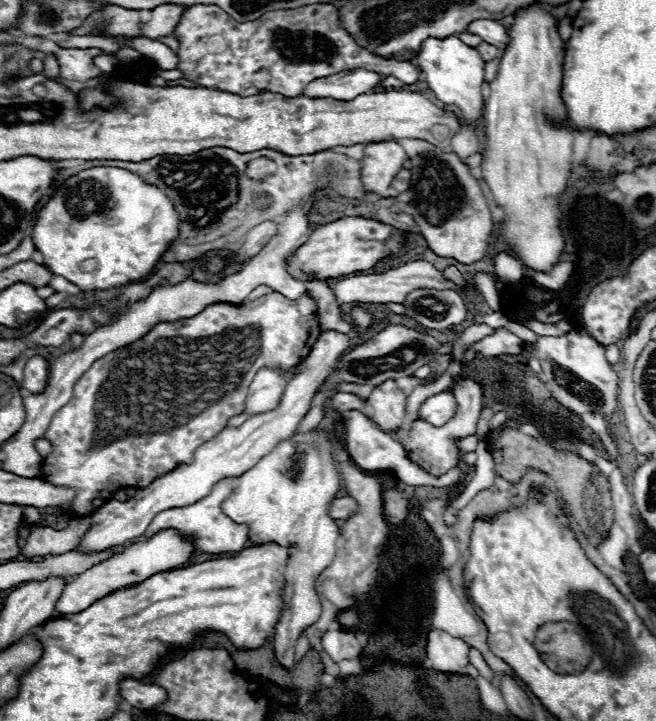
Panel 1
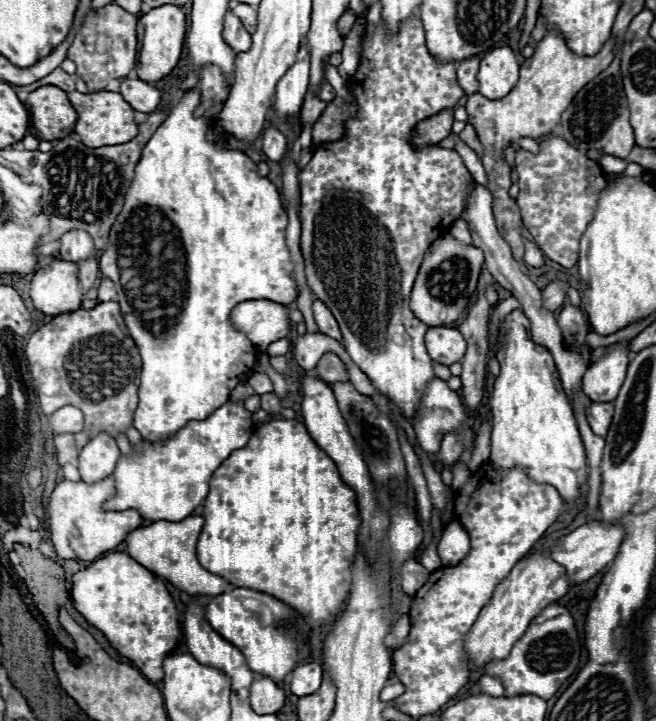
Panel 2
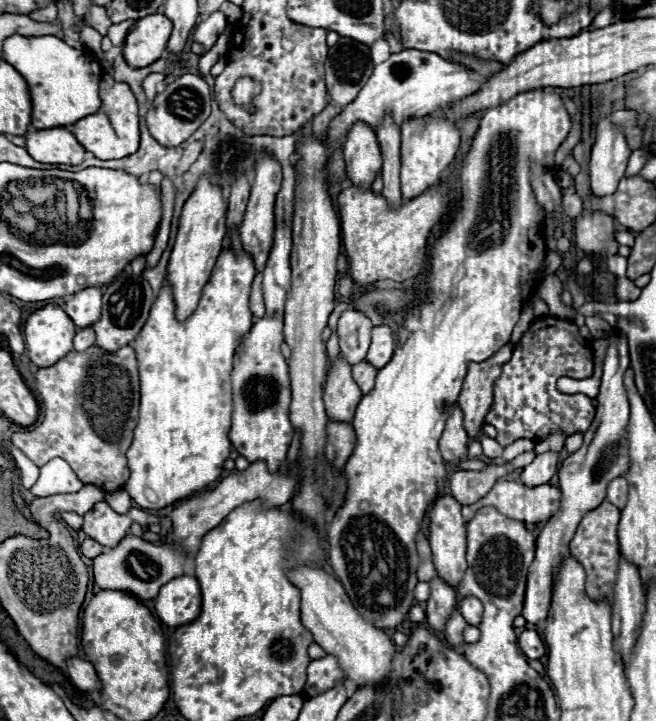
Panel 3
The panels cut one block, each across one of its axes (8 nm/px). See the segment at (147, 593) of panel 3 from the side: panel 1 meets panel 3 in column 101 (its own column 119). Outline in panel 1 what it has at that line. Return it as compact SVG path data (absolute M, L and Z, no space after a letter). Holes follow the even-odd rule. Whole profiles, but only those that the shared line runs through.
M162 530L154 538L150 538L148 542L134 542L122 554L116 554L116 556L92 566L90 570L86 570L78 578L70 580L64 586L64 592L60 594L60 598L56 600L56 612L60 612L60 614L82 612L90 604L100 600L102 596L110 594L112 590L128 586L132 582L144 582L152 574L158 574L158 572L164 572L164 570L172 570L174 566L180 566L180 564L188 562L192 558L192 554L194 554L194 548L186 538L182 538L174 530Z

